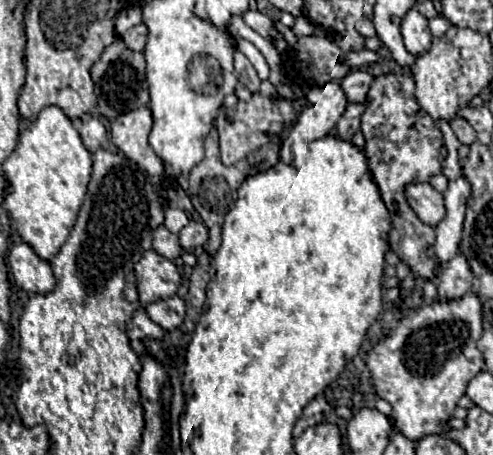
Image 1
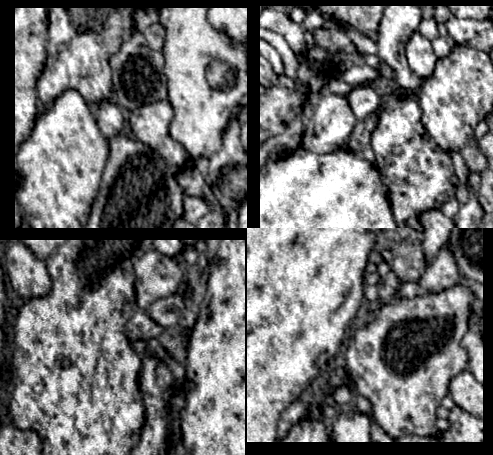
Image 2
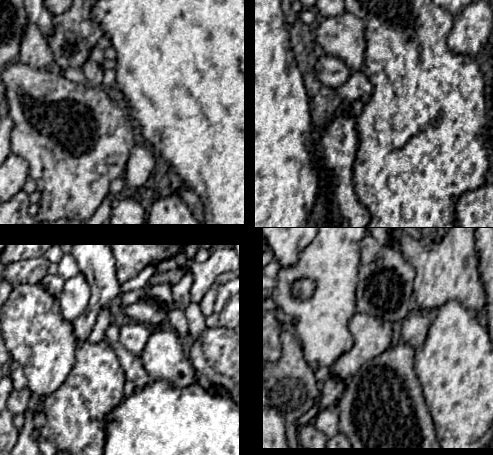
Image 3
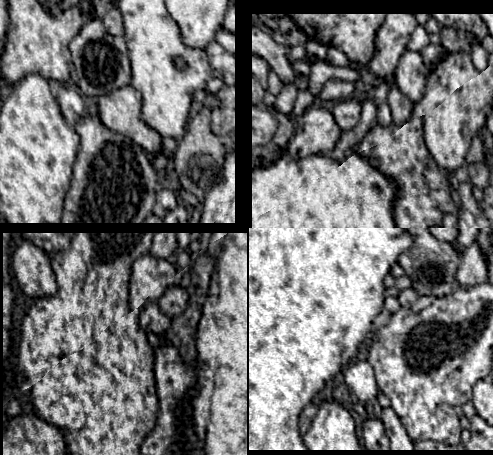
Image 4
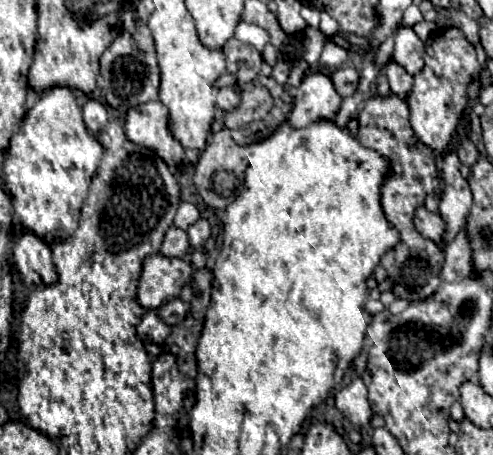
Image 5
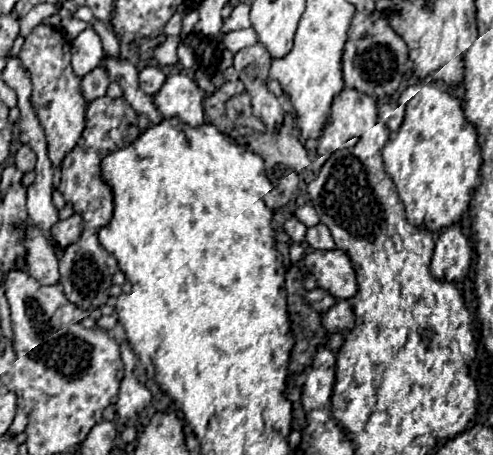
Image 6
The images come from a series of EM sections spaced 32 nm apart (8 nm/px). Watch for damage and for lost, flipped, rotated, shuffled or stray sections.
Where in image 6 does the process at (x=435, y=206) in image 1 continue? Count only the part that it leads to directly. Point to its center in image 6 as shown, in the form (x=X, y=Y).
(x=67, y=231)

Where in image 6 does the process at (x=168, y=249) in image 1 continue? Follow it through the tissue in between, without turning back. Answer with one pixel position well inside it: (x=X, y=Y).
(x=318, y=238)

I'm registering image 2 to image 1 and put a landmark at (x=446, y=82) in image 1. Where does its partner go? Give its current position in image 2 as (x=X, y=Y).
(x=451, y=105)

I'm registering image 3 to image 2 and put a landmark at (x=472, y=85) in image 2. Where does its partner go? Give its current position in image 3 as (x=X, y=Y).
(x=25, y=324)

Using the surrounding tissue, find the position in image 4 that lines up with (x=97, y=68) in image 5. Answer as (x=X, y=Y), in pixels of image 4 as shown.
(x=68, y=53)

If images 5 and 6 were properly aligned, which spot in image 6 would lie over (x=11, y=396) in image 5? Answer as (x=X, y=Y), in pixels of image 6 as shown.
(x=484, y=399)

